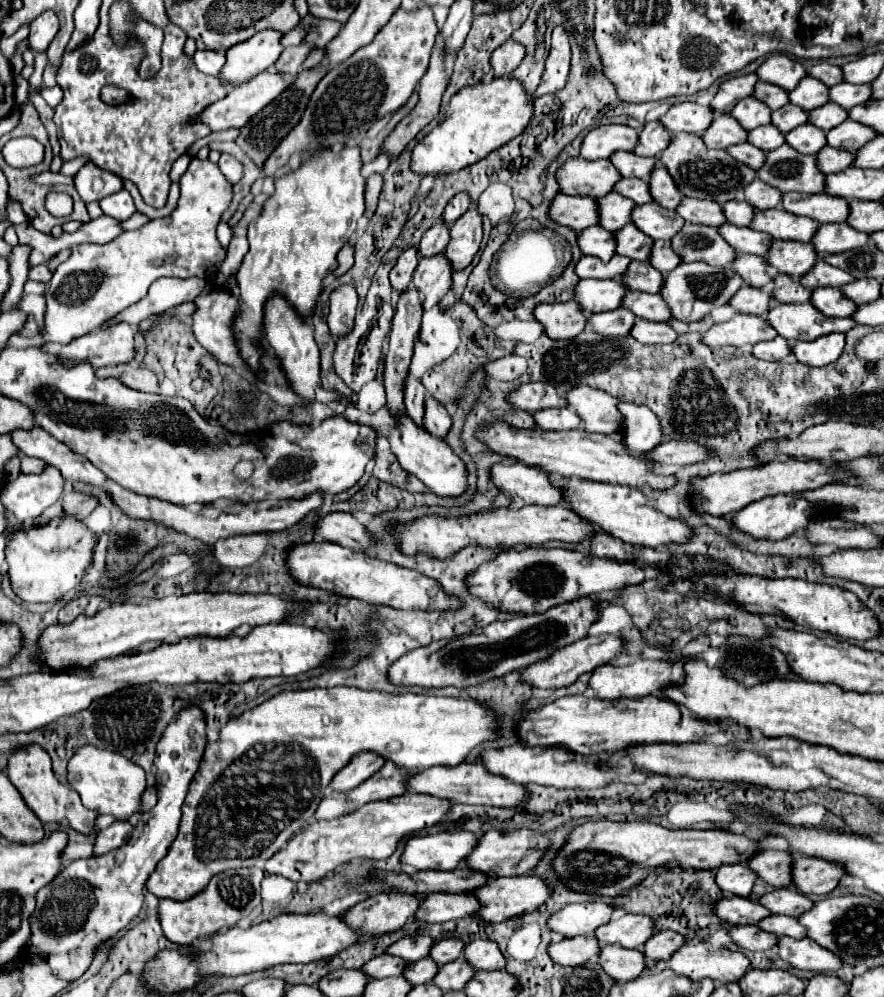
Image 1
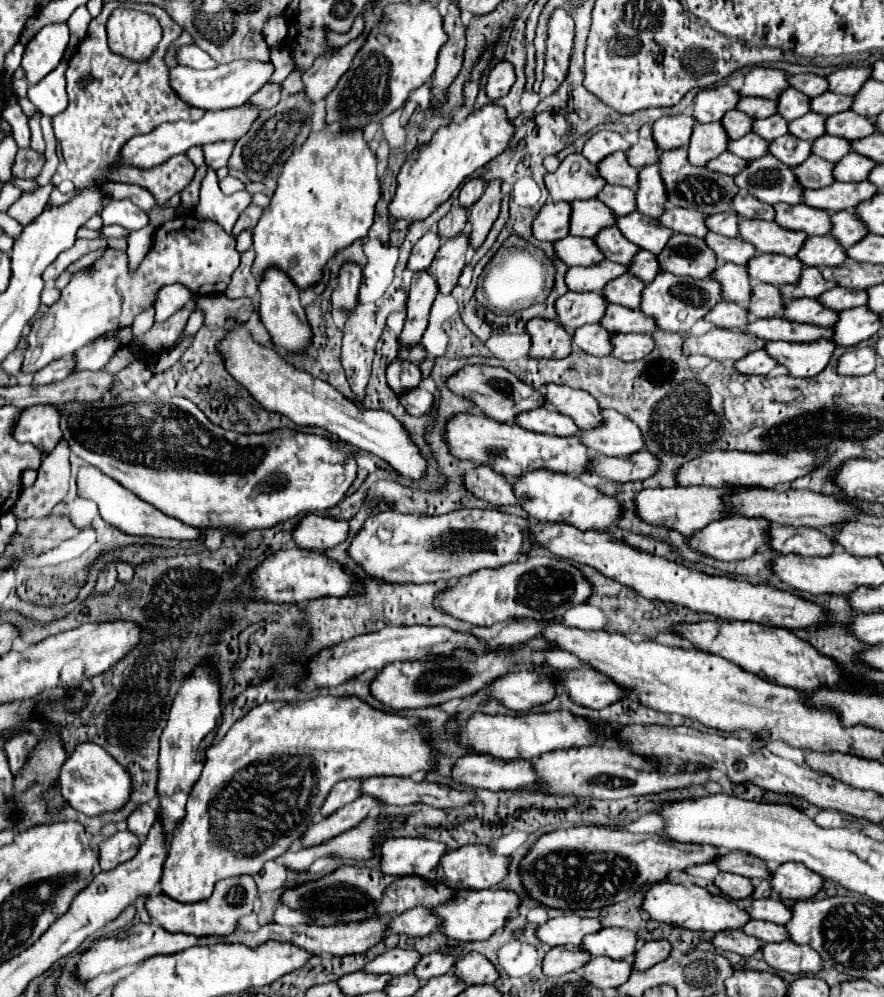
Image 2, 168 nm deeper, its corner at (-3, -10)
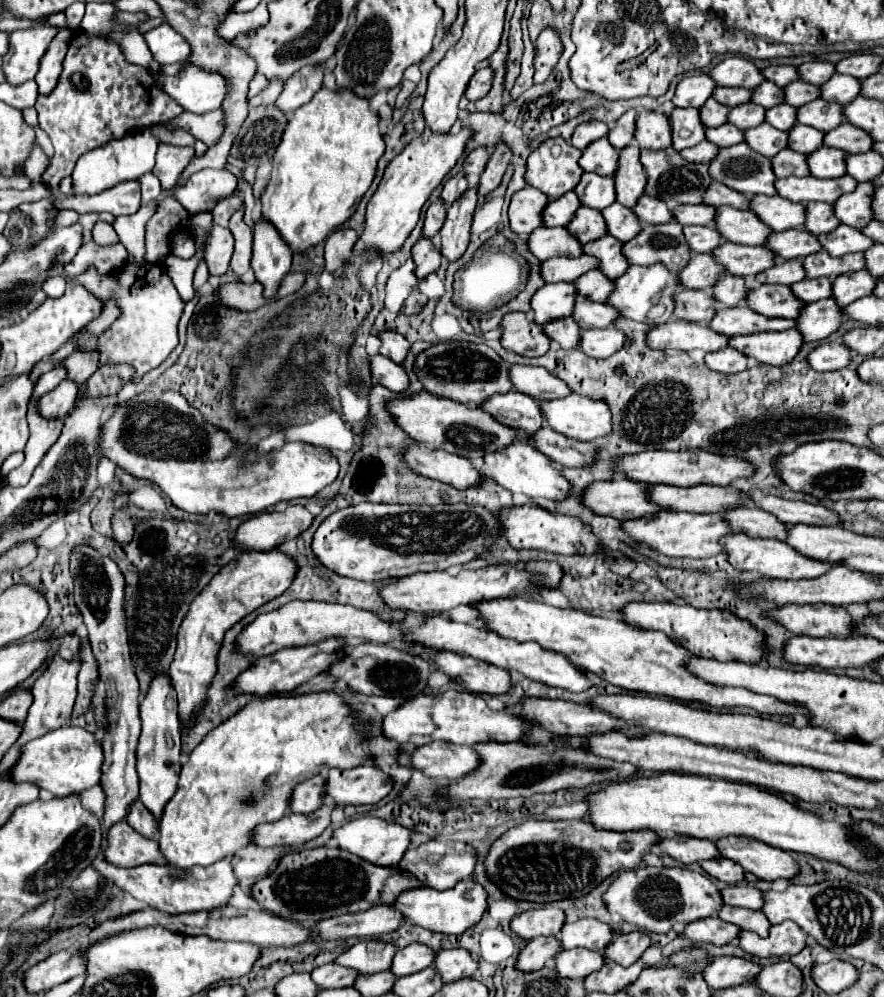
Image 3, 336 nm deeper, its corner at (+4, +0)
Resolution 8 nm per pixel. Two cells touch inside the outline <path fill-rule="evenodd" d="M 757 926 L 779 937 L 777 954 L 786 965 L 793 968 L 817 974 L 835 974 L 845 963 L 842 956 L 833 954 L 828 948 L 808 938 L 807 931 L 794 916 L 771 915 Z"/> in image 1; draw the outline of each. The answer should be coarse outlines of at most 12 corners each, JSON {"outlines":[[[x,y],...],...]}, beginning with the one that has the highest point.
{"outlines":[[[771,915],[757,926],[777,937],[807,938],[794,916]],[[779,937],[779,958],[798,970],[835,974],[842,956],[811,938]]]}

